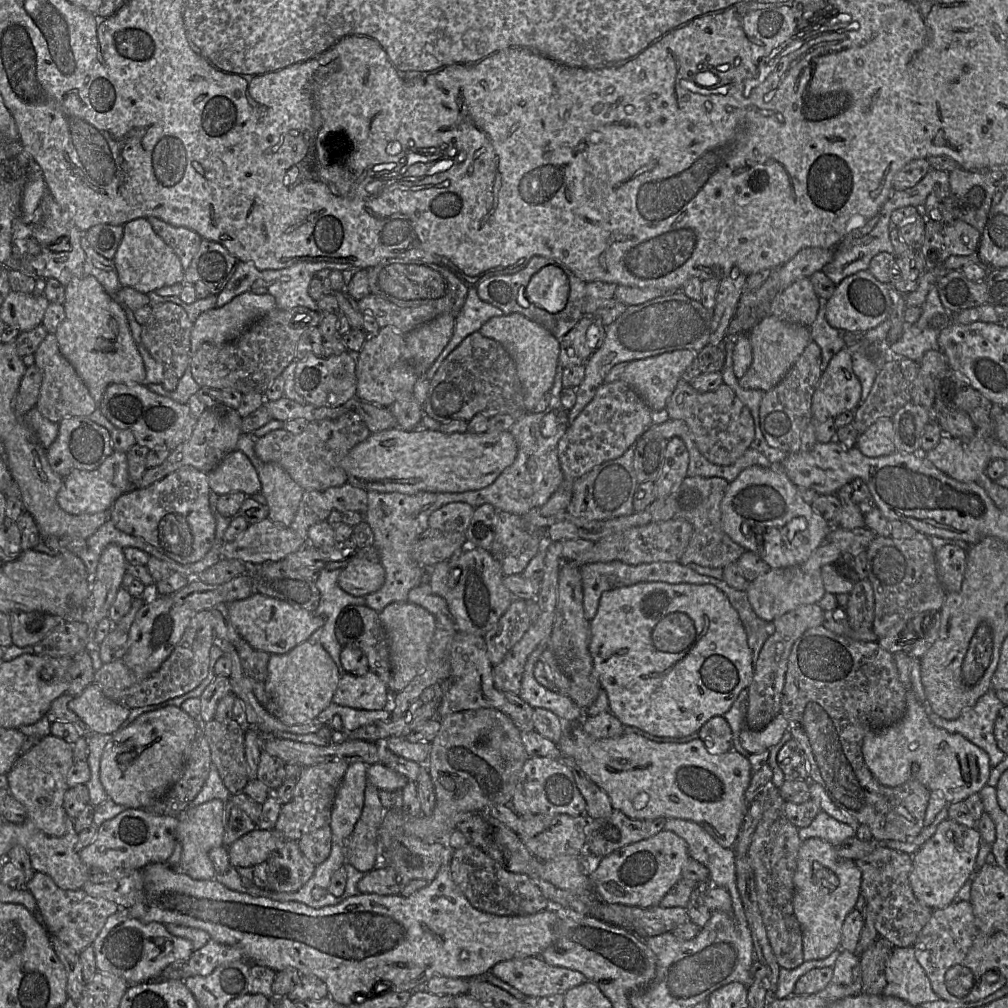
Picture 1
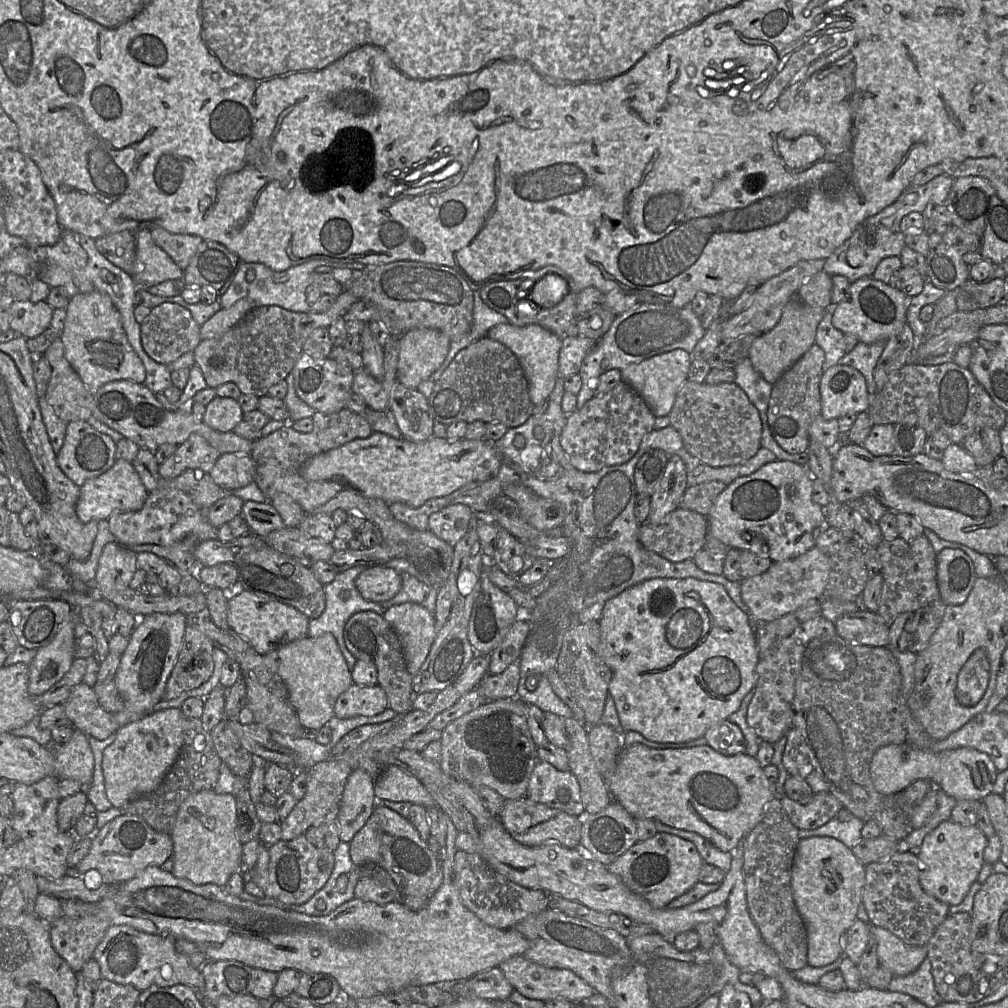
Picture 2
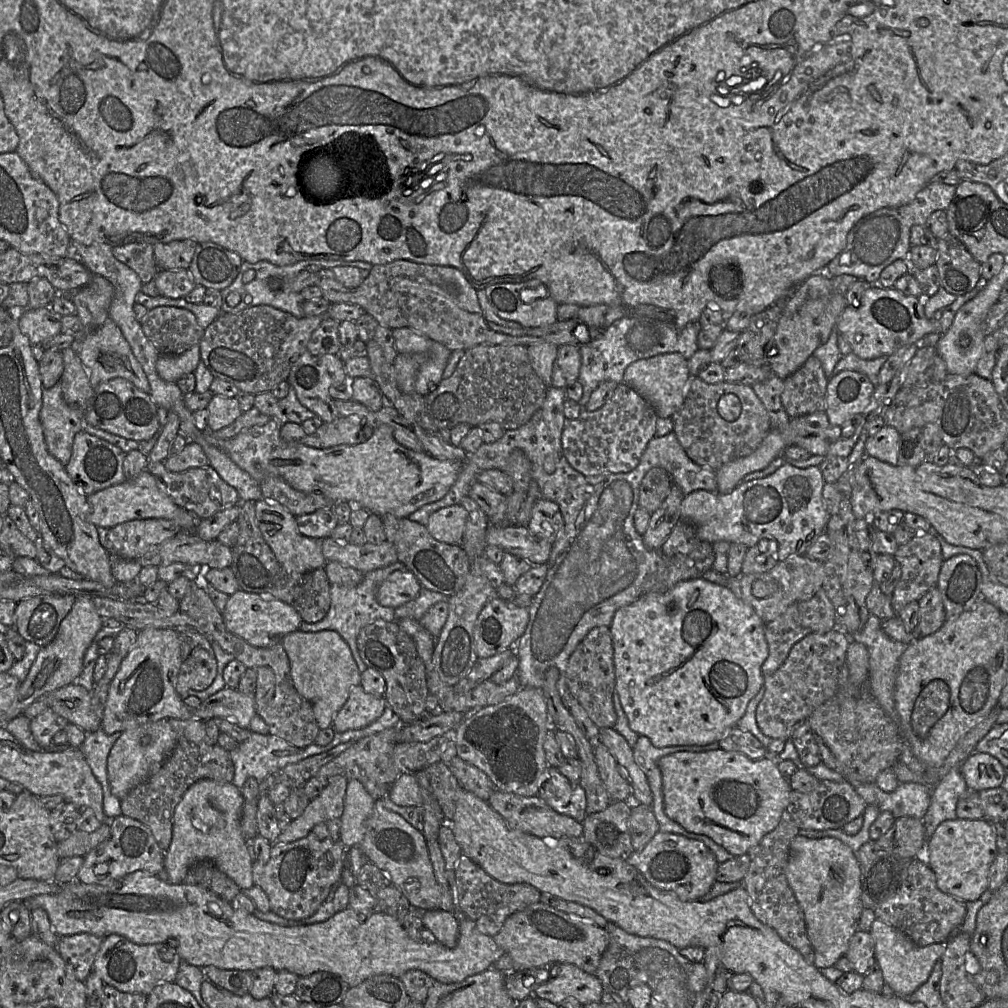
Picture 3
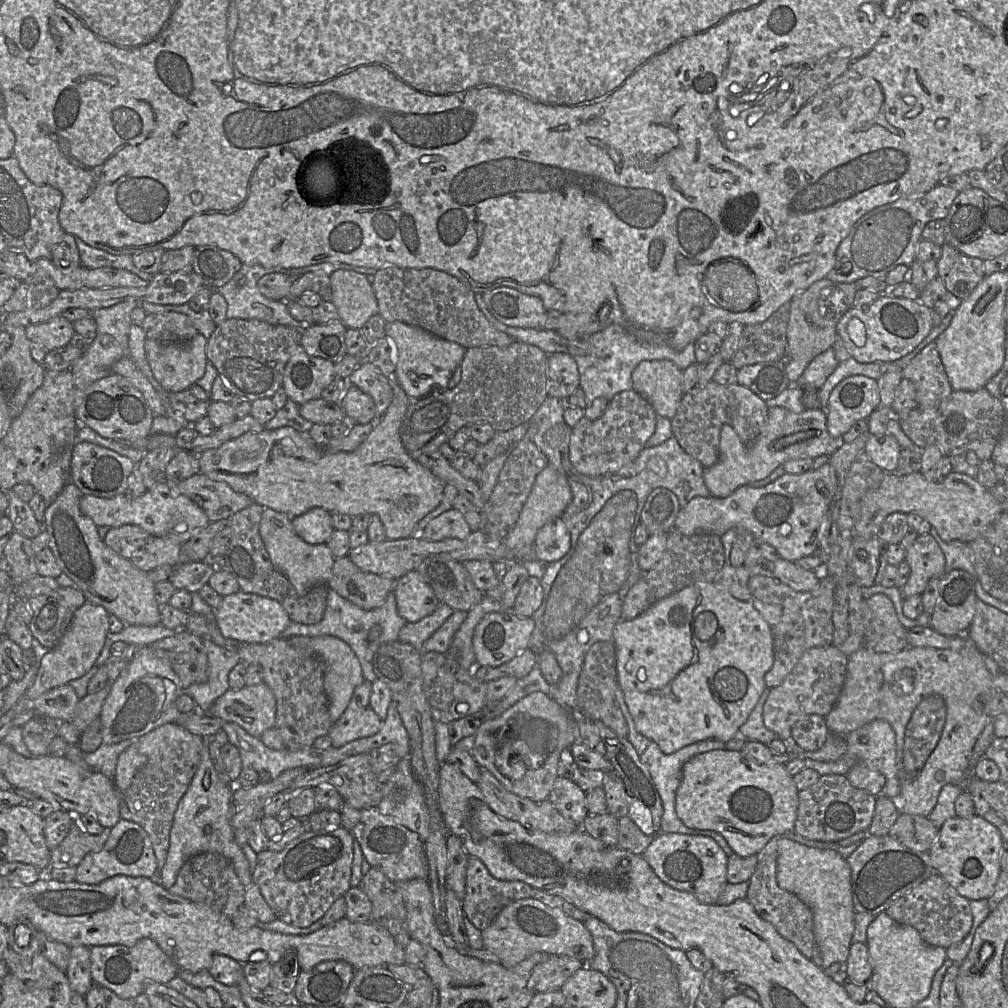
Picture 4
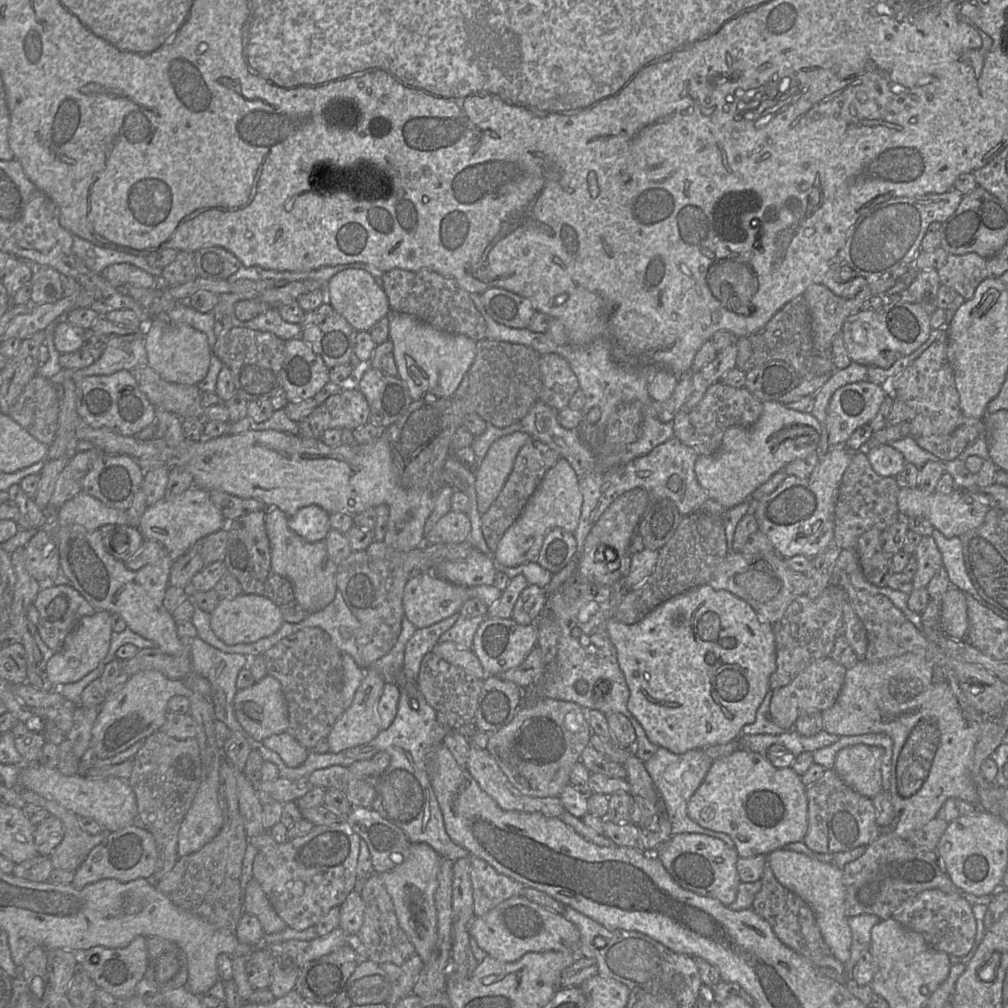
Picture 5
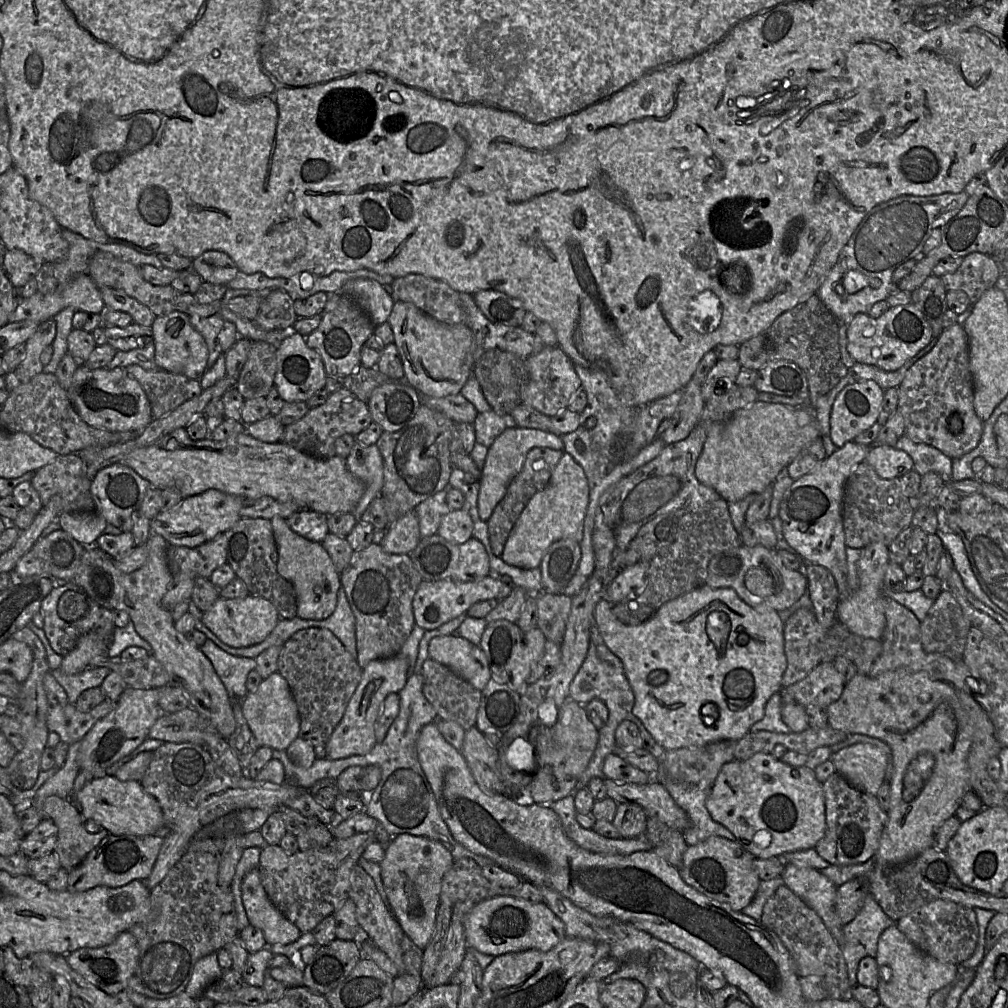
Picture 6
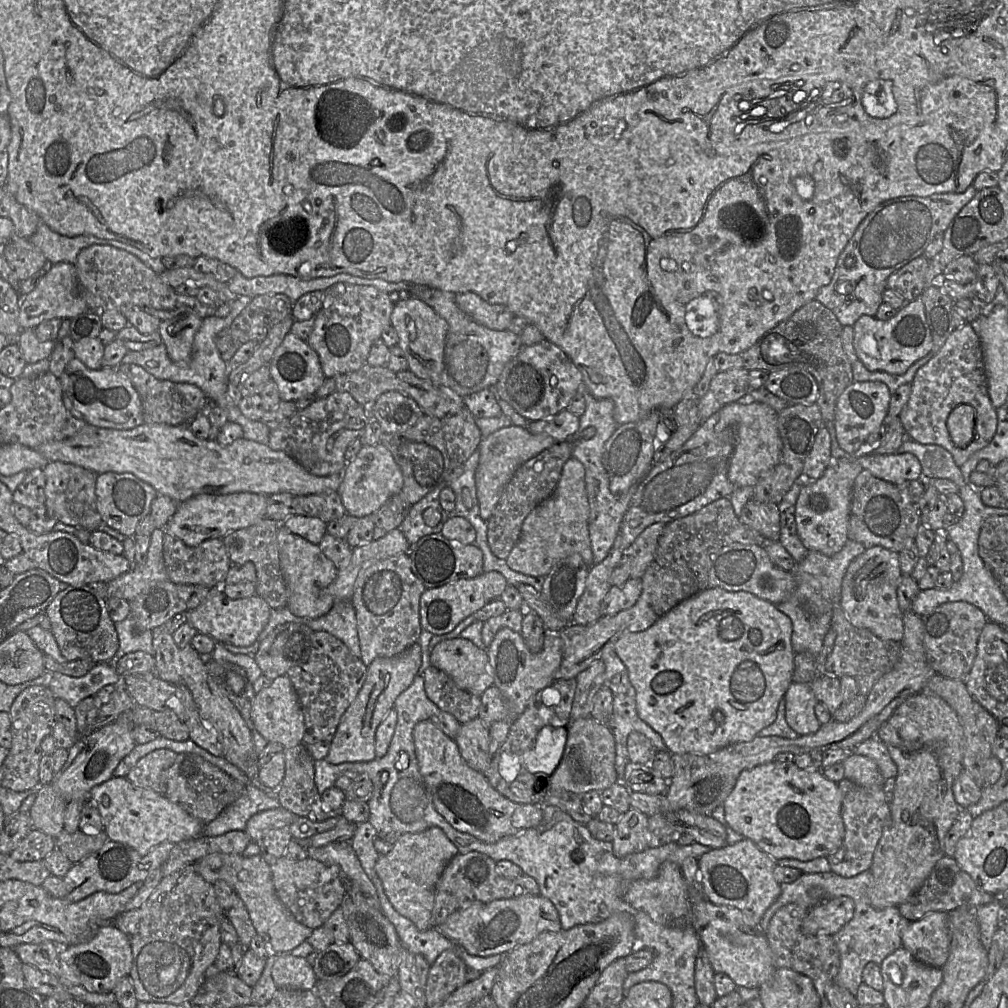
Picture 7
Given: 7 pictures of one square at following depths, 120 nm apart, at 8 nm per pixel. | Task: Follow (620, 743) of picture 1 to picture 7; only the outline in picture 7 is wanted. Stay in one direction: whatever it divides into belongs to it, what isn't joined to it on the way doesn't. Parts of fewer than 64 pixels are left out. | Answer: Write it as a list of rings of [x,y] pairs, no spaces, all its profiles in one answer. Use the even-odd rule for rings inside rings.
[[[775,760],[743,770],[722,806],[727,824],[774,859],[809,861],[818,857],[827,858],[843,842],[845,827],[841,816],[842,794],[837,783],[827,779],[821,770],[802,769],[793,762]]]

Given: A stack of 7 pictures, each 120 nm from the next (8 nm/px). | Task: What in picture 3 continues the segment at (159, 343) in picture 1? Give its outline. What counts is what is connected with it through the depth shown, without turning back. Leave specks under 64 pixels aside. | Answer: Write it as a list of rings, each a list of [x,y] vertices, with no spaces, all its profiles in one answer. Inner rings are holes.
[[[159,306],[140,321],[143,333],[159,354],[180,355],[199,343],[204,329],[187,309]]]

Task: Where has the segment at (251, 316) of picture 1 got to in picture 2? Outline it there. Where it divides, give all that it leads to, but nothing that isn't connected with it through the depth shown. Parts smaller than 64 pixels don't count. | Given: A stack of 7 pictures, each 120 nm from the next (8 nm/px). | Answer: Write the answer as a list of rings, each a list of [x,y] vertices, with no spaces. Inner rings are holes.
[[[245,297],[235,302],[229,308],[221,308],[200,326],[201,339],[218,337],[236,325],[256,304]]]

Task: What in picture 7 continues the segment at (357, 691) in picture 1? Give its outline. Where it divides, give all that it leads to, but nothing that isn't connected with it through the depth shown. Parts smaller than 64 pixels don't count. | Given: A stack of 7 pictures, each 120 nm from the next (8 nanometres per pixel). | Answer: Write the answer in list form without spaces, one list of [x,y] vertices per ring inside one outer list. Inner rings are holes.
[[[415,642],[402,653],[387,658],[376,658],[367,667],[367,675],[355,700],[342,715],[325,760],[330,764],[368,762],[376,758],[375,733],[396,698],[413,682],[422,665],[422,649]]]

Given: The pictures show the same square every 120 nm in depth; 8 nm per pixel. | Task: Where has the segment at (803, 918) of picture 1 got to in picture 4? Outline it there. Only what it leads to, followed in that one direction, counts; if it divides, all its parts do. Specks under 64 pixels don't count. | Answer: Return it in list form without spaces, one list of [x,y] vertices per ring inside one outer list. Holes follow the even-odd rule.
[[[782,836],[778,842],[776,879],[779,887],[796,895],[811,909],[814,936],[822,957],[821,968],[825,970],[835,962],[846,963],[856,913],[847,860],[836,850],[809,847]]]

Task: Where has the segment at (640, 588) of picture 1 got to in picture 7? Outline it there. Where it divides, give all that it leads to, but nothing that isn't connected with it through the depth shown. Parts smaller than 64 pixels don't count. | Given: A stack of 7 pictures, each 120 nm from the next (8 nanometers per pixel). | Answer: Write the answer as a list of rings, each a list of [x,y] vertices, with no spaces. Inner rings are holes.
[[[708,587],[678,603],[646,630],[627,632],[616,637],[614,650],[626,665],[629,679],[635,688],[638,716],[662,737],[667,750],[671,754],[710,754],[734,743],[751,741],[758,736],[760,730],[775,721],[779,702],[792,683],[795,653],[791,646],[791,638],[791,620],[780,612],[775,604],[748,592]]]

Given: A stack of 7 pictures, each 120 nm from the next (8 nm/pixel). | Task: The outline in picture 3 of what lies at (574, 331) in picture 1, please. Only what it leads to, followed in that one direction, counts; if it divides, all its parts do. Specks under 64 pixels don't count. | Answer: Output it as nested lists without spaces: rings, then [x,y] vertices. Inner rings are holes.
[[[574,344],[559,346],[553,365],[551,386],[566,389],[578,379],[580,367],[580,347]]]

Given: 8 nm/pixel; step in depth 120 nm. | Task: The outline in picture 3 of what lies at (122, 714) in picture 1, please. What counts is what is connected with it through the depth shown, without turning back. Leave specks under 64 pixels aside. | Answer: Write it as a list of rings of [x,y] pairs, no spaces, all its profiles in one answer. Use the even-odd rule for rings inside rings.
[[[70,683],[49,694],[49,707],[69,723],[85,732],[96,732],[102,728],[102,720],[91,705],[91,691],[79,684]]]

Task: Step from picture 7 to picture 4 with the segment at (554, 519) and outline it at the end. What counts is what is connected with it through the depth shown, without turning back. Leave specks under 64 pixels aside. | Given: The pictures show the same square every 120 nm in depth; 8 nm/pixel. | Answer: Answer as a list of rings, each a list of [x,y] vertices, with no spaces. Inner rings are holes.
[[[548,465],[534,482],[530,495],[525,502],[520,515],[505,536],[504,543],[511,549],[534,545],[538,530],[554,518],[561,517],[572,500],[572,492],[566,476],[552,465]]]

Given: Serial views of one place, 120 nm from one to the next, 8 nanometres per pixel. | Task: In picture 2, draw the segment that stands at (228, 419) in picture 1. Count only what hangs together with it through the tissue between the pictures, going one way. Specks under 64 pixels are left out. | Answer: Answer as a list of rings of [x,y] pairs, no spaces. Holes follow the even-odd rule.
[[[192,433],[170,457],[159,465],[158,471],[165,479],[175,478],[187,469],[200,469],[204,473],[210,473],[220,456],[221,453],[205,438]]]

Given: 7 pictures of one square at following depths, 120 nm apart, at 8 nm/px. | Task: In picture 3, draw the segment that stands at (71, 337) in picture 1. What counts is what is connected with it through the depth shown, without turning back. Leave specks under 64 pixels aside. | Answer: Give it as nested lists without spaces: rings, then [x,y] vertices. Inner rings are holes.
[[[110,317],[101,326],[87,331],[82,336],[77,336],[70,348],[80,358],[92,388],[114,378],[124,378],[150,395],[150,385],[142,366],[134,356],[121,330]]]

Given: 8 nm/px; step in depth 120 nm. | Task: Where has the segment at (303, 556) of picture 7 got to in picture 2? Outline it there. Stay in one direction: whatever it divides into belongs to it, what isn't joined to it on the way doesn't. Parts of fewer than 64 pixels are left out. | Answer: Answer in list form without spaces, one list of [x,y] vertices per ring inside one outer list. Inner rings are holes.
[[[244,501],[240,515],[246,520],[251,533],[259,537],[265,537],[273,530],[286,527],[270,502]]]

